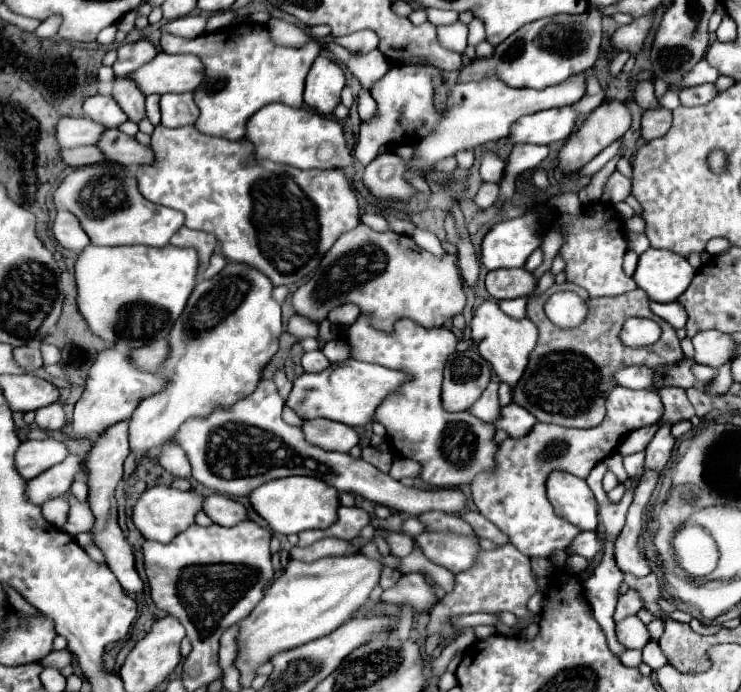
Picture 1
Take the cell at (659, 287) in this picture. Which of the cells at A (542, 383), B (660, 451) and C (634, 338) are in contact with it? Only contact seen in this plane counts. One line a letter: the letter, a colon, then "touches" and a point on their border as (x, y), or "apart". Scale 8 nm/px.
A: touches (645, 292)
B: apart
C: apart

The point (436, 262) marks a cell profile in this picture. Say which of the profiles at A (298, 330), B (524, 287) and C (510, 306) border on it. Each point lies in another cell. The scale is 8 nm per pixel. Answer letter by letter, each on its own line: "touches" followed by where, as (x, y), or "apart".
A: touches (307, 319)
B: apart
C: apart

